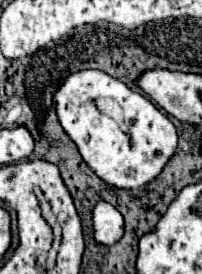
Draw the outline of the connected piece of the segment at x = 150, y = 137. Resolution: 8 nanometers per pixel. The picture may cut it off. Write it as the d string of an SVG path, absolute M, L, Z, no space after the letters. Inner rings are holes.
M79 71L65 79L55 93L57 117L75 141L91 171L119 189L137 189L153 181L177 147L175 125L147 97L101 71ZM101 105L117 105L111 113Z

